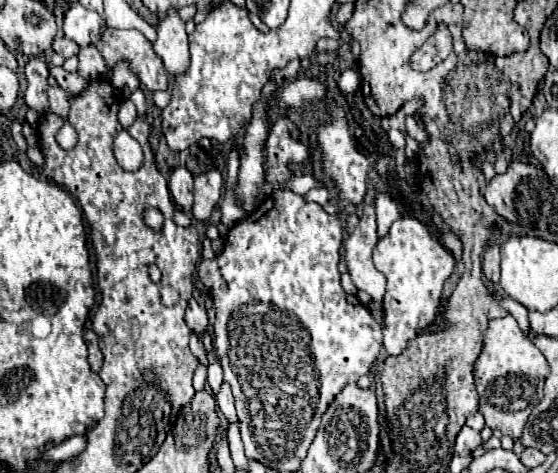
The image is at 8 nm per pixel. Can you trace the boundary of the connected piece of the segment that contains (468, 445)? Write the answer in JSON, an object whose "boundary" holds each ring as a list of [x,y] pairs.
{"boundary":[[[463,426],[461,432],[457,434],[457,440],[455,440],[455,454],[459,454],[459,456],[469,456],[471,450],[475,450],[479,444],[481,444],[479,432],[471,430],[469,426]]]}

